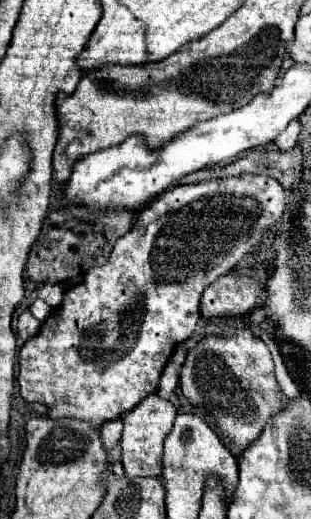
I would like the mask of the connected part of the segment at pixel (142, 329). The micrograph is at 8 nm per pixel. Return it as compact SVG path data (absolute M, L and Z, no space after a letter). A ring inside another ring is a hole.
M242 175L242 177L224 177L224 179L210 179L210 181L200 181L194 185L178 185L170 191L166 191L164 195L160 195L154 203L150 203L148 207L144 207L138 213L138 219L134 223L134 227L128 231L128 235L120 237L108 257L108 261L100 267L92 267L82 283L72 285L70 289L66 289L64 293L64 301L62 305L54 311L54 319L52 315L46 319L46 323L42 325L40 333L26 341L24 347L20 349L20 373L18 373L18 385L20 385L20 393L24 397L24 401L28 403L44 403L48 407L48 417L50 419L80 419L90 423L92 427L100 427L106 421L118 419L122 417L126 411L132 411L142 399L146 399L148 395L154 395L158 391L158 381L160 375L168 363L168 359L172 357L174 349L184 343L198 319L200 319L200 295L202 291L214 283L220 275L228 273L230 269L234 269L238 265L238 261L254 249L254 245L262 239L262 235L280 219L280 215L286 209L286 195L282 185L272 179L272 177L262 177L262 175Z

